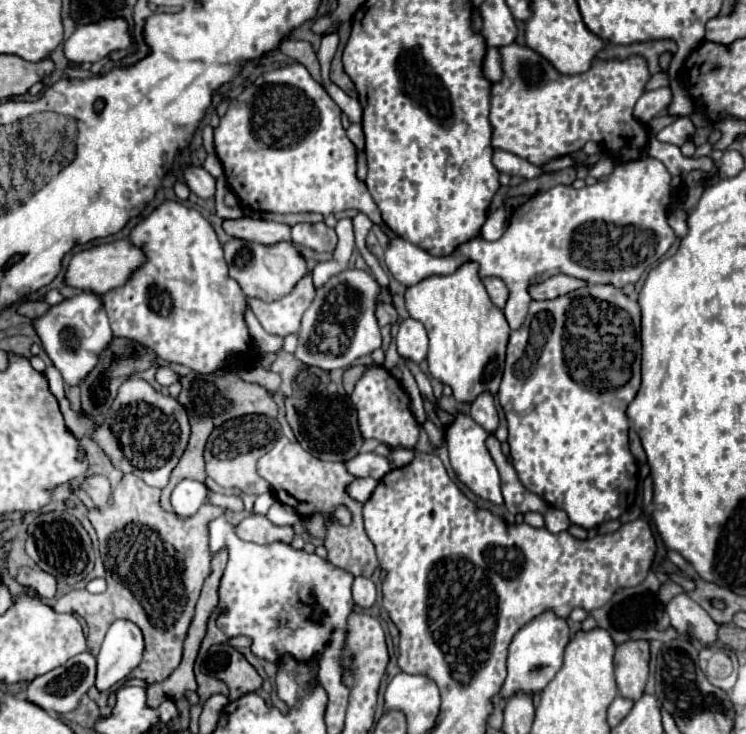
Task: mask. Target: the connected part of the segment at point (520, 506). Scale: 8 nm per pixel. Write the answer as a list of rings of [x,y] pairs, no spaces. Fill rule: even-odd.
[[[490,436],[490,438],[486,440],[486,446],[488,446],[488,450],[490,450],[490,454],[492,454],[494,462],[496,462],[496,468],[498,468],[498,472],[500,472],[500,478],[502,478],[502,496],[504,496],[506,508],[508,508],[512,514],[518,514],[518,512],[526,514],[526,512],[530,512],[530,510],[532,510],[532,512],[546,514],[548,504],[546,504],[540,496],[536,496],[536,494],[532,494],[530,490],[524,488],[524,484],[520,482],[516,470],[512,468],[512,464],[510,464],[510,462],[506,460],[506,456],[502,454],[500,442],[496,440],[496,436]]]

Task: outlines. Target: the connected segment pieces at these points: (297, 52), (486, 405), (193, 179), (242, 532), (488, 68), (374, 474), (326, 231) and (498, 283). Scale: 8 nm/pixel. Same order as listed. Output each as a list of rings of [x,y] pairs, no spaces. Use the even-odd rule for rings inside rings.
[[[282,40],[280,44],[280,50],[286,54],[286,56],[292,56],[294,60],[298,60],[302,66],[306,66],[306,70],[312,74],[312,78],[316,82],[322,84],[322,76],[320,76],[320,64],[318,64],[318,58],[316,58],[316,52],[312,48],[310,42],[302,42],[302,40]]]
[[[482,392],[482,394],[472,402],[470,416],[472,416],[480,426],[484,426],[490,434],[494,434],[494,430],[498,428],[498,412],[496,412],[496,406],[494,406],[494,396],[492,396],[490,392]]]
[[[190,166],[184,170],[184,180],[188,184],[188,188],[200,196],[200,198],[214,198],[216,192],[216,180],[214,176],[210,176],[204,168],[196,168]]]
[[[250,514],[246,516],[238,526],[236,534],[242,540],[256,542],[256,544],[268,544],[268,542],[284,542],[290,544],[294,538],[294,530],[290,526],[276,526],[262,514]]]
[[[488,50],[486,52],[486,58],[484,58],[484,74],[488,76],[490,82],[500,82],[502,78],[502,58],[500,58],[500,52],[496,50]]]
[[[358,454],[350,460],[346,460],[344,466],[352,476],[370,476],[376,480],[380,480],[386,472],[390,472],[388,458],[378,456],[378,454]]]
[[[324,222],[318,224],[294,224],[290,228],[292,242],[298,246],[308,246],[316,252],[334,252],[336,234]]]
[[[488,276],[488,278],[484,278],[484,286],[488,290],[490,300],[498,308],[504,308],[504,302],[508,300],[508,288],[506,288],[506,284],[500,278],[496,278],[496,276]]]

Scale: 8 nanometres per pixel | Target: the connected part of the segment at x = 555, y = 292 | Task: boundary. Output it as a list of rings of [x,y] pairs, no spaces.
[[[556,274],[552,278],[548,278],[542,284],[532,286],[530,294],[534,300],[550,300],[550,298],[558,298],[562,294],[568,294],[572,290],[578,290],[580,286],[586,286],[586,280],[574,278],[574,276],[566,276],[566,274]]]

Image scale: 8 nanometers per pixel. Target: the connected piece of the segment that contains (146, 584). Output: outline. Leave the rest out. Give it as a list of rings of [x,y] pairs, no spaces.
[[[124,474],[112,492],[112,504],[110,482],[104,476],[84,476],[80,486],[95,504],[88,510],[88,518],[98,534],[108,588],[104,594],[72,590],[58,598],[52,608],[56,612],[78,614],[86,620],[86,642],[92,656],[98,654],[102,636],[114,620],[122,618],[134,622],[144,634],[144,658],[129,678],[140,678],[146,684],[162,682],[180,664],[182,642],[186,638],[204,578],[208,576],[210,550],[206,524],[218,518],[224,510],[216,506],[200,508],[196,516],[180,520],[174,512],[160,508],[160,490],[148,486],[134,474]]]

